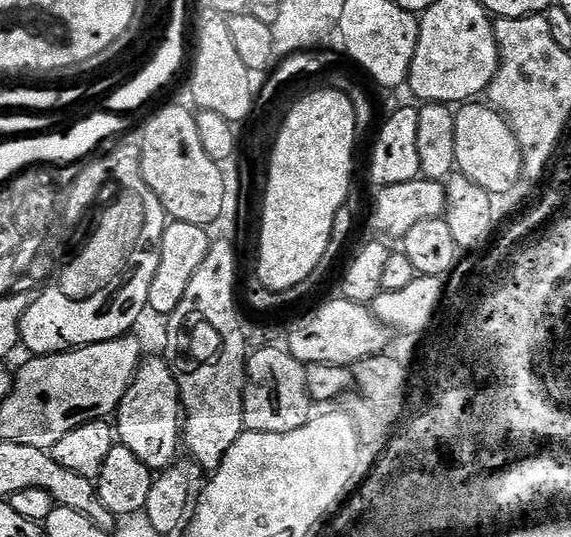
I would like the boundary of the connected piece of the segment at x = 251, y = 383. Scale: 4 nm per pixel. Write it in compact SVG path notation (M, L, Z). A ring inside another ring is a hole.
M264 344L250 351L243 383L244 431L284 434L301 428L313 417L313 403L305 384L305 366L282 345Z

